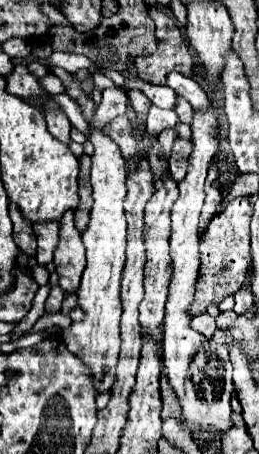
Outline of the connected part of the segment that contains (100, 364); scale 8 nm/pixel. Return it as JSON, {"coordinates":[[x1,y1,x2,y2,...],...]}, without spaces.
{"coordinates":[[104,89,104,97,96,107,94,121,90,125,94,143,94,157,92,157,92,187,94,187,94,205,90,211,90,225,82,235,86,247,88,265,82,273,78,307,84,311,84,319,72,323,68,329,62,331,62,339,70,353,74,353,82,363,90,369,94,379,96,393,104,393,112,387,116,377,116,359,120,351,120,279,122,269,126,263,126,219,124,219,124,197,126,197,126,171,124,159,120,159,120,149,112,139,102,135,100,127,114,119,116,115,124,115,128,107,128,95,122,89]]}

